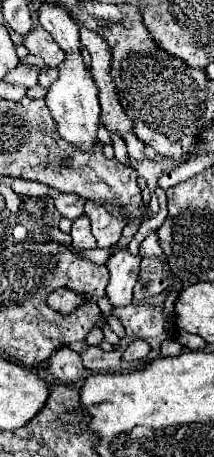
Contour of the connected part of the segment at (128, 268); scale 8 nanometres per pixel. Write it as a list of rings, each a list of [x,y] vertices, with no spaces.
[[[116,250],[106,266],[110,270],[106,298],[114,308],[128,306],[128,302],[132,300],[132,288],[138,280],[140,258],[132,256],[128,250]]]

